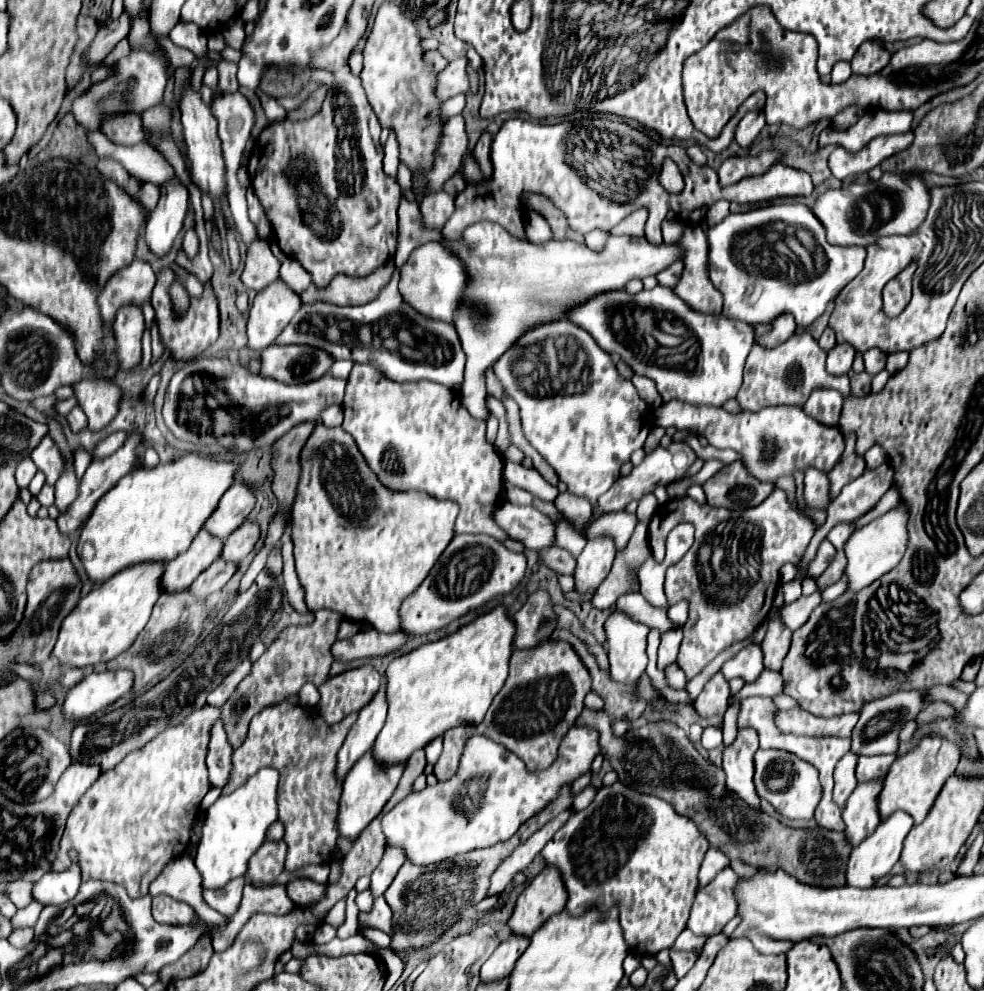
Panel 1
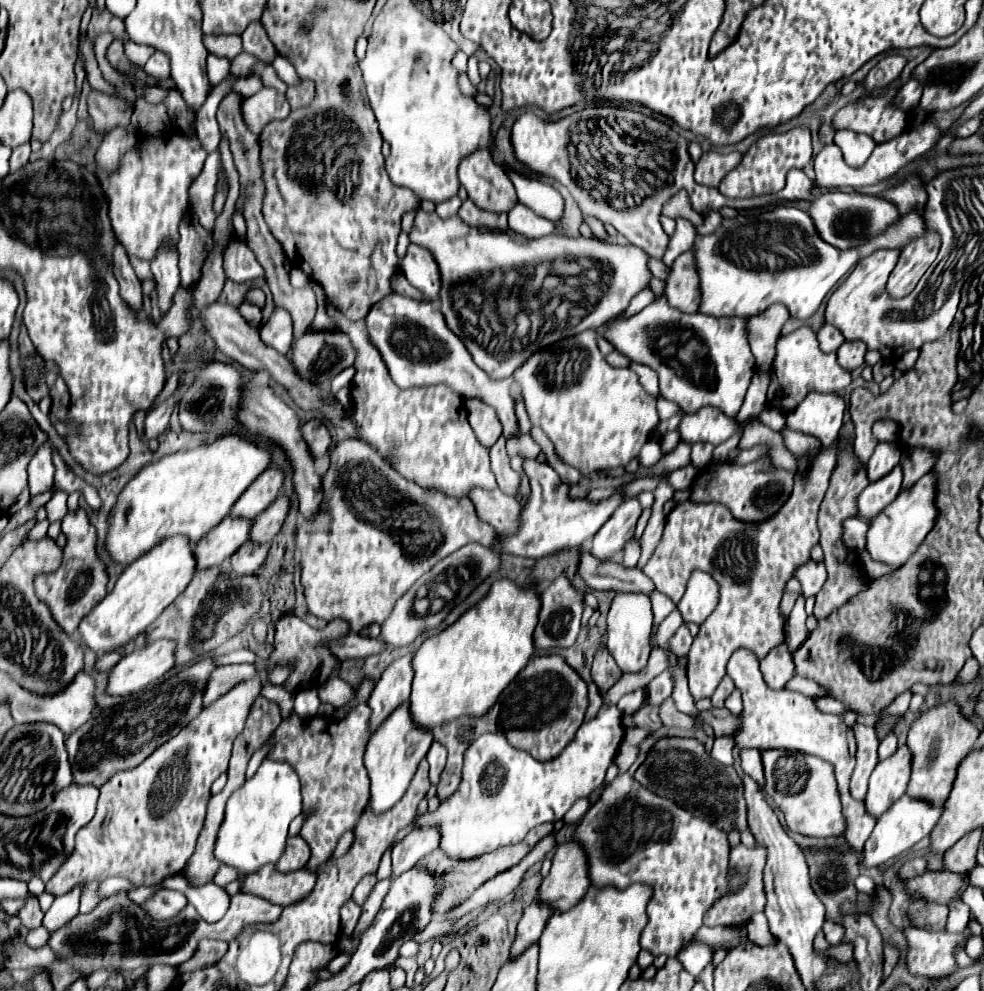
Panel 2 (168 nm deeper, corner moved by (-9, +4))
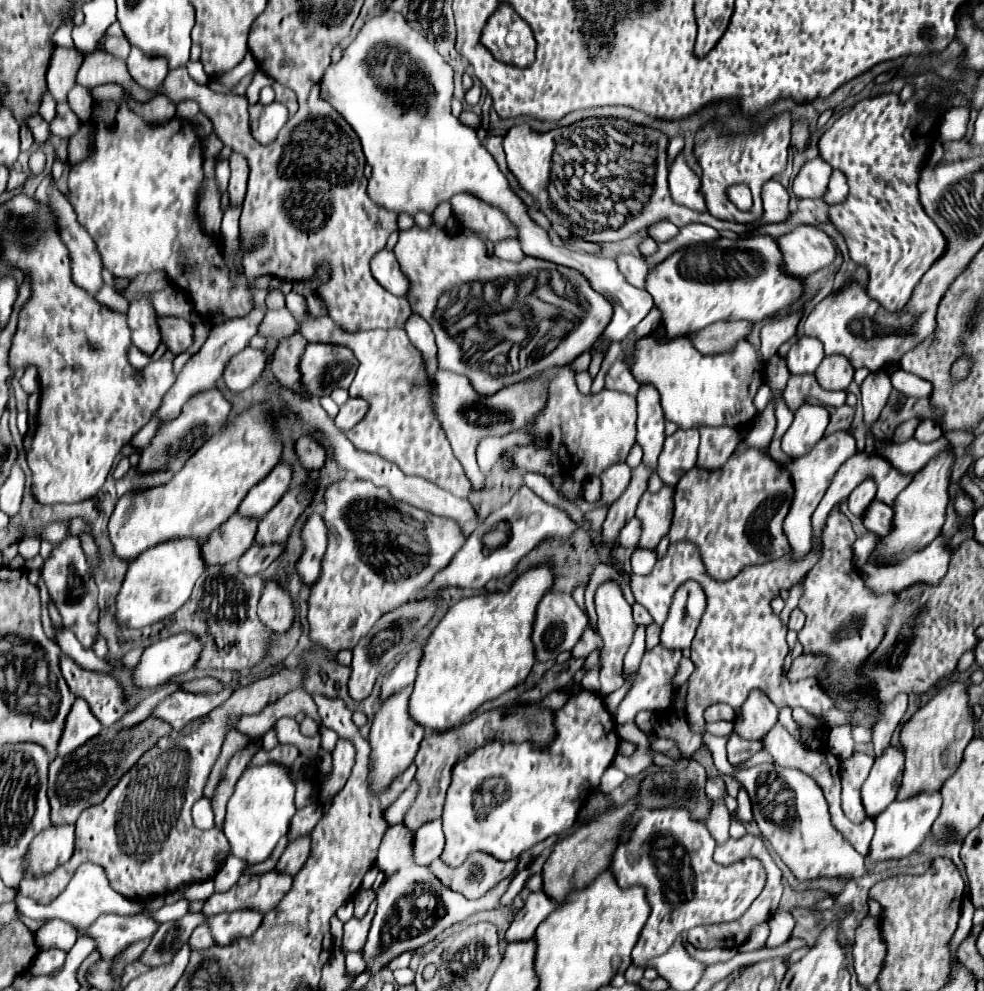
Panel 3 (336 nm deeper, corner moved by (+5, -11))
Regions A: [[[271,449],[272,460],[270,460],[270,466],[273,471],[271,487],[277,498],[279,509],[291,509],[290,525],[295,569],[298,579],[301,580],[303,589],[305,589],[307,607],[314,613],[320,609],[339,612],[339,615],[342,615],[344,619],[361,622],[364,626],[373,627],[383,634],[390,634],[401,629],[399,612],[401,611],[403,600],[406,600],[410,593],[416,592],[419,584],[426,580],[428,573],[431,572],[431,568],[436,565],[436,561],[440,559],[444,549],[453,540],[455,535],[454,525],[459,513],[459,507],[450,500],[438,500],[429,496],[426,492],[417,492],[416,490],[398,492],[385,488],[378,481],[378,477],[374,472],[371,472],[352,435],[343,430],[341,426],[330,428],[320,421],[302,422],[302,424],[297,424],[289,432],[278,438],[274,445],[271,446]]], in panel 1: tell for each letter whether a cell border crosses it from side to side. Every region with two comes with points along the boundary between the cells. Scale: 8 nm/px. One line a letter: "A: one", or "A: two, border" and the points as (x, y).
A: two, border (315, 421), (299, 453), (300, 471), (291, 508)

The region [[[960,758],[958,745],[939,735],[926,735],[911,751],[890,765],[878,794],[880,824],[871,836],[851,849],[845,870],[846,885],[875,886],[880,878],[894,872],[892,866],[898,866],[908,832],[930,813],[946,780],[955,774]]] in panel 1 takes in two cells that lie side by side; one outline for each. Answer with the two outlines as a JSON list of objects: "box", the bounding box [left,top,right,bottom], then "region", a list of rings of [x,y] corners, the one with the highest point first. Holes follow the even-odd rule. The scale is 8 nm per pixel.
[{"box":[878,735,960,824],"region":[[[926,735],[911,751],[898,757],[890,765],[878,794],[880,821],[887,820],[898,810],[903,810],[911,816],[913,824],[921,824],[930,813],[946,780],[955,774],[960,758],[960,747],[939,735]]]},{"box":[845,810,914,886],"region":[[[898,810],[890,815],[887,820],[880,821],[871,836],[851,849],[845,870],[846,885],[875,886],[880,878],[894,872],[895,869],[892,866],[894,864],[895,867],[898,866],[903,842],[914,826],[911,816],[903,810]]]}]

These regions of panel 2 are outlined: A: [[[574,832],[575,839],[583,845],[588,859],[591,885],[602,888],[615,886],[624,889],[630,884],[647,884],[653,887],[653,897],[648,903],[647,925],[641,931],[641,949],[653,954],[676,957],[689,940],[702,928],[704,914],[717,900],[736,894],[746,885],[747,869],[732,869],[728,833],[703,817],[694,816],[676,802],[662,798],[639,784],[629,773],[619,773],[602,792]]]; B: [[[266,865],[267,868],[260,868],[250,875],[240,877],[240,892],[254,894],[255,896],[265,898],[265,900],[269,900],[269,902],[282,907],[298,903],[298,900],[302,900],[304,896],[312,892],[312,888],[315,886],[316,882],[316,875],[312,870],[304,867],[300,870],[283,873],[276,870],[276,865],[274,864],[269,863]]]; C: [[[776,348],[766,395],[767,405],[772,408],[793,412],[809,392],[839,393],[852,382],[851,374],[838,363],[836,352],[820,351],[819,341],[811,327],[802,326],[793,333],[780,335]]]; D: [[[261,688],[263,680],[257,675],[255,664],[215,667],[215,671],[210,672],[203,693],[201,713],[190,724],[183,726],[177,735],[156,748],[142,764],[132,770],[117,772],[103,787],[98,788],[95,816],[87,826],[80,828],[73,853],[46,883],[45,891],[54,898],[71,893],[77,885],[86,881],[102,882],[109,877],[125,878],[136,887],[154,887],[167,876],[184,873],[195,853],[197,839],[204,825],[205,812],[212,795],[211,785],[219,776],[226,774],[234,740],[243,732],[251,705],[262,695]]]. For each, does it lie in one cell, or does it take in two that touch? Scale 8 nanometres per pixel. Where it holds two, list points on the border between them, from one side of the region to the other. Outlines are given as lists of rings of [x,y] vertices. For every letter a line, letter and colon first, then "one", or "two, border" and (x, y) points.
A: one
B: one
C: one
D: two, border (256, 675), (235, 684), (224, 694), (203, 707)

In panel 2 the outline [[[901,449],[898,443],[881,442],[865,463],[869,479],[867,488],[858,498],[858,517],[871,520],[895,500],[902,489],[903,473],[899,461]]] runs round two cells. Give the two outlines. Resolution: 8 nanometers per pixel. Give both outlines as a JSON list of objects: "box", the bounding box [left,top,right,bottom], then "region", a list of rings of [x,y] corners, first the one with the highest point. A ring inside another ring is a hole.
[{"box":[865,442,901,483],"region":[[[881,442],[874,448],[873,455],[865,463],[866,474],[870,483],[876,482],[898,466],[901,458],[901,449],[898,443]]]},{"box":[858,466,903,520],"region":[[[895,466],[887,476],[876,482],[869,483],[867,488],[860,492],[858,498],[858,517],[871,520],[895,500],[902,489],[903,473],[900,466]]]}]

